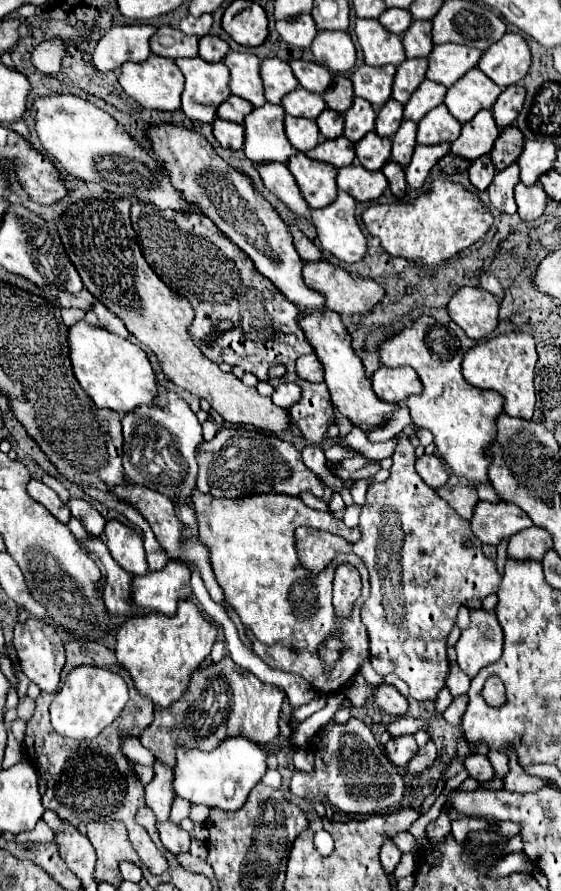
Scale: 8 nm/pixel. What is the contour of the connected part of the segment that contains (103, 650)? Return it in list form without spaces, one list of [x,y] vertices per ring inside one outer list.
[[[67,642],[65,644],[65,654],[67,654],[67,664],[65,668],[73,668],[79,664],[93,664],[99,668],[109,668],[117,674],[121,674],[131,690],[127,706],[121,710],[119,718],[97,736],[97,740],[85,742],[85,740],[69,740],[63,736],[57,736],[53,732],[51,722],[49,722],[49,704],[53,700],[53,694],[41,692],[37,698],[37,710],[33,718],[27,722],[27,736],[25,736],[25,750],[27,756],[31,758],[31,764],[37,768],[39,778],[47,782],[45,794],[43,794],[43,806],[59,814],[63,820],[71,820],[73,826],[87,824],[91,820],[123,820],[127,830],[131,832],[129,840],[133,848],[137,848],[139,858],[145,862],[145,866],[153,874],[161,874],[167,868],[167,860],[163,852],[153,844],[145,828],[141,828],[135,822],[135,814],[139,806],[145,804],[145,790],[135,776],[135,772],[129,766],[129,760],[121,752],[121,734],[133,734],[139,736],[141,730],[145,730],[153,722],[153,702],[147,696],[141,696],[129,676],[129,672],[117,662],[115,654],[111,648],[99,642]]]

